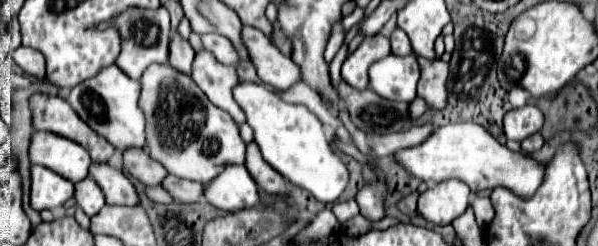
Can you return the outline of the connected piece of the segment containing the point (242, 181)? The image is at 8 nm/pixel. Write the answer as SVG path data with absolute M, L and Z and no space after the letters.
M243 165L229 167L217 181L205 187L205 199L223 211L241 211L261 207L261 193L253 177Z

